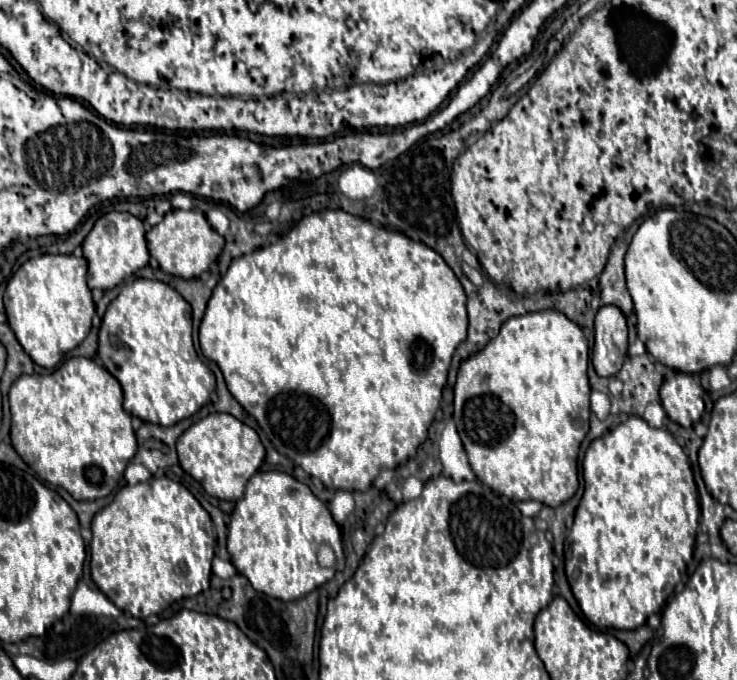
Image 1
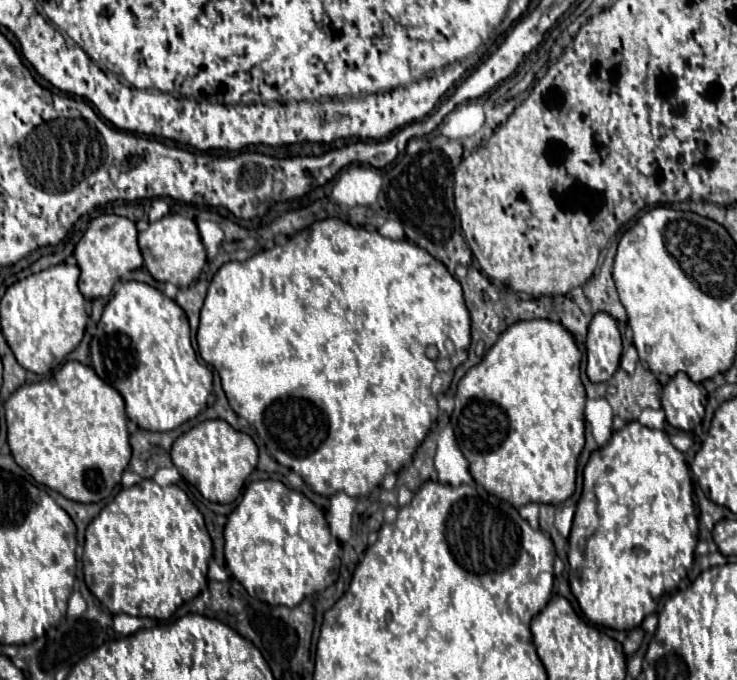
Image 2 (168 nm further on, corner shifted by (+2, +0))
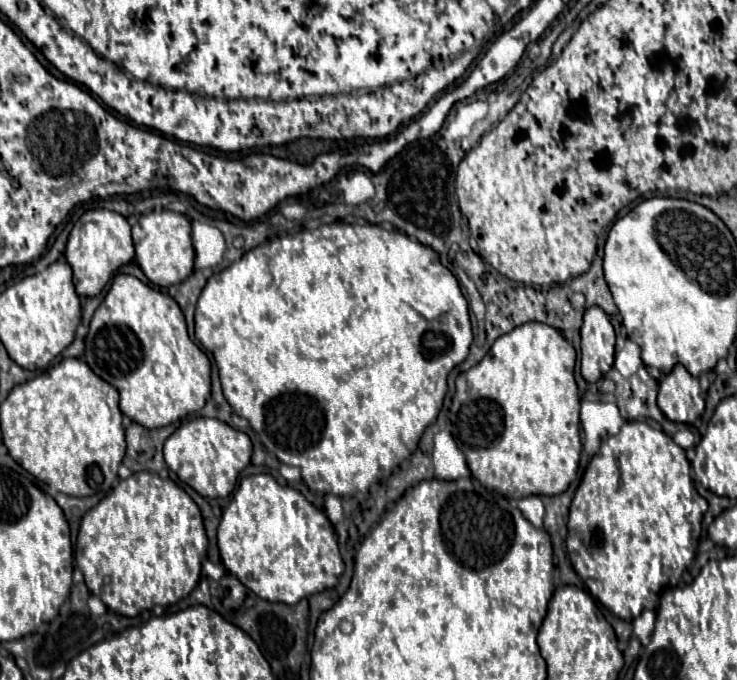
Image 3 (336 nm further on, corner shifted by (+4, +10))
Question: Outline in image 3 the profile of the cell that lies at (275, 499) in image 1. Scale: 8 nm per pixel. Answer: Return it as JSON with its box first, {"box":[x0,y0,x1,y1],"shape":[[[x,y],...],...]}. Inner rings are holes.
{"box":[217,474,345,604],"shape":[[[271,474],[241,480],[231,504],[222,512],[217,545],[225,568],[269,602],[297,604],[309,594],[333,588],[345,568],[327,516],[299,490],[281,486]]]}

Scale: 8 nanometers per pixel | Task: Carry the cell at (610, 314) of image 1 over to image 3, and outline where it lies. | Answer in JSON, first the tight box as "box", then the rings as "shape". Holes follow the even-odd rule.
{"box":[581,306,615,382],"shape":[[[599,306],[585,310],[581,326],[581,376],[587,382],[597,382],[613,366],[615,330]]]}

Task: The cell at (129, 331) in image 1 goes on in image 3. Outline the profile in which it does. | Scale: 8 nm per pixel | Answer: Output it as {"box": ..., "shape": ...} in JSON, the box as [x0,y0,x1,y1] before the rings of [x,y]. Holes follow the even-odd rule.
{"box":[85,274,211,428],"shape":[[[117,274],[89,324],[85,362],[121,394],[121,412],[147,428],[167,426],[205,406],[211,362],[191,342],[179,304],[139,278]]]}

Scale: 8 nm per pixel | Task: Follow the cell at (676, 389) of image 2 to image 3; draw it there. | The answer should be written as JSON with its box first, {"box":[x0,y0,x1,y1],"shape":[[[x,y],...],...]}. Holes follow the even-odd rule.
{"box":[657,364,705,424],"shape":[[[677,364],[659,384],[657,404],[661,412],[673,422],[693,424],[705,410],[699,384],[699,379],[691,376],[685,366]]]}

